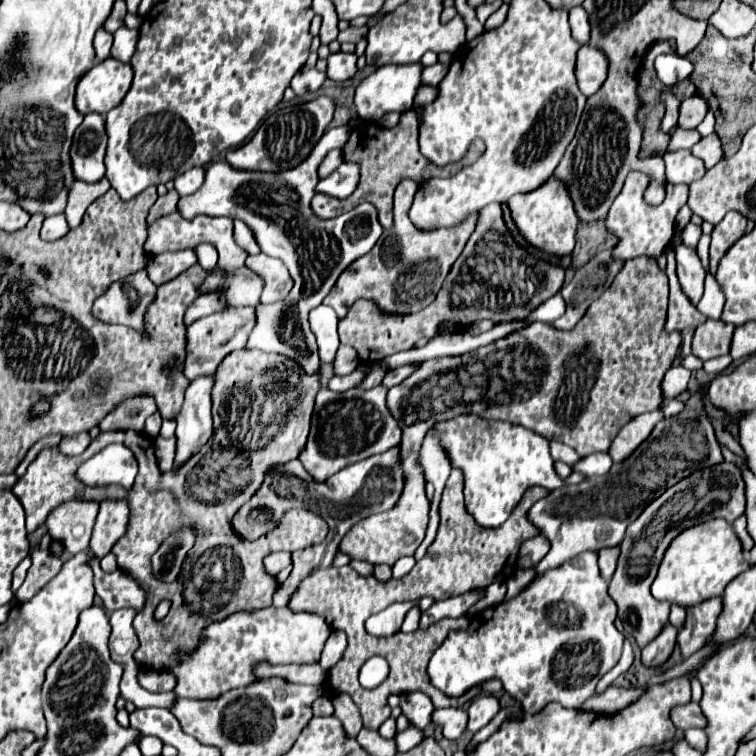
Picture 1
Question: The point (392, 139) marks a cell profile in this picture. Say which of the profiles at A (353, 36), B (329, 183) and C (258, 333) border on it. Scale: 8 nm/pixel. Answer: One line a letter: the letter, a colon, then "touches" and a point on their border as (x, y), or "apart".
A: apart
B: touches (356, 186)
C: touches (354, 207)

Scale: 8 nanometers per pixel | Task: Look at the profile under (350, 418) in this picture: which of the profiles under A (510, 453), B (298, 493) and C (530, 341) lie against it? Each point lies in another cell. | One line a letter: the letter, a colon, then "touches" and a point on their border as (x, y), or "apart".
A: apart
B: touches (340, 470)
C: touches (393, 417)

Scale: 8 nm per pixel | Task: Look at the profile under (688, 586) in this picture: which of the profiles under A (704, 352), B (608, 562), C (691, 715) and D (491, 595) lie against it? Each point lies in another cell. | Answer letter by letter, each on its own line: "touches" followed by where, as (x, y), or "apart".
A: apart
B: apart
C: apart
D: apart

